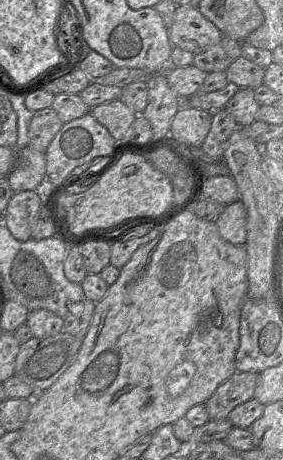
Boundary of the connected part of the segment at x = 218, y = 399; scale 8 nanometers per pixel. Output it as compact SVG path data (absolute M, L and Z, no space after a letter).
M236 372L223 382L214 394L205 402L210 420L228 419L230 412L238 405L254 398L259 373Z

